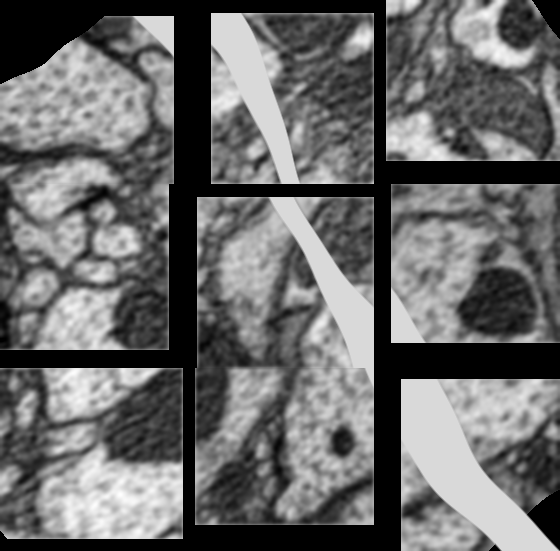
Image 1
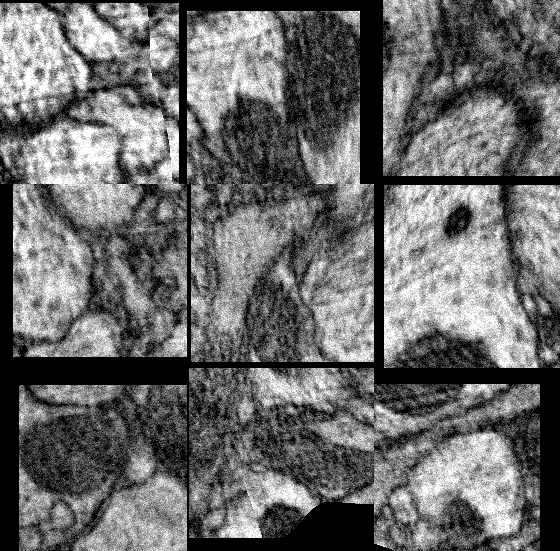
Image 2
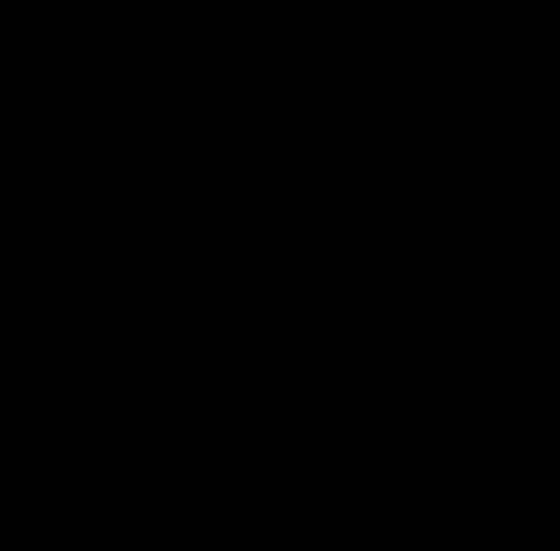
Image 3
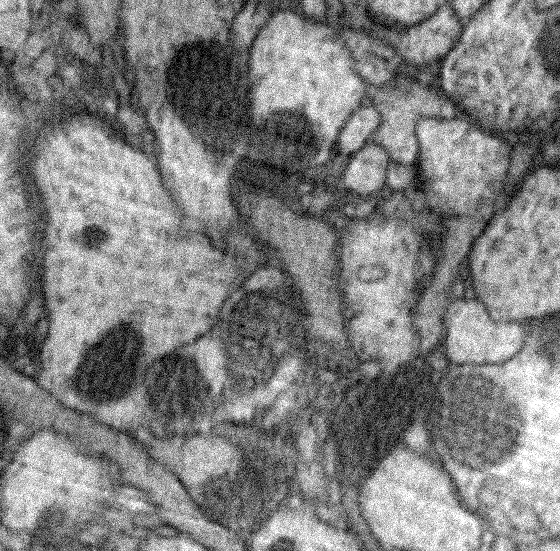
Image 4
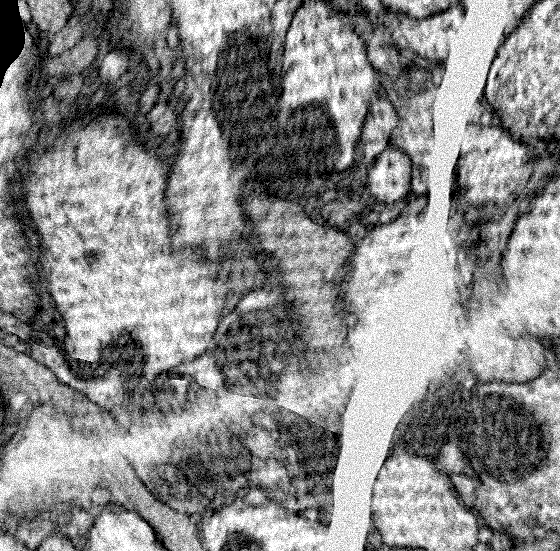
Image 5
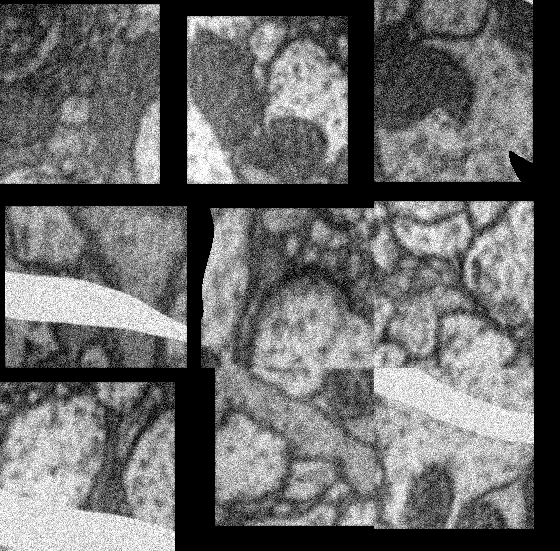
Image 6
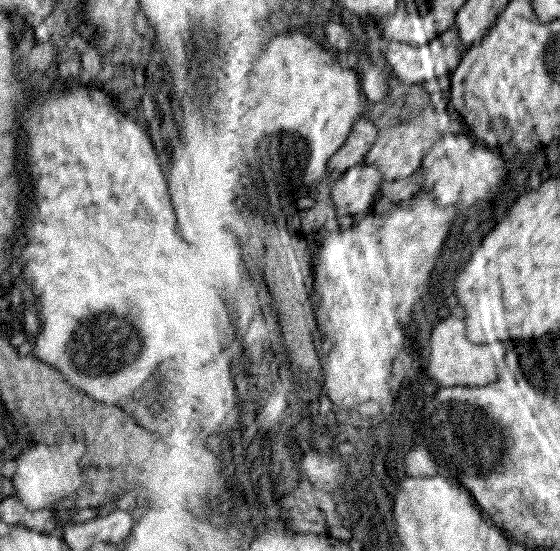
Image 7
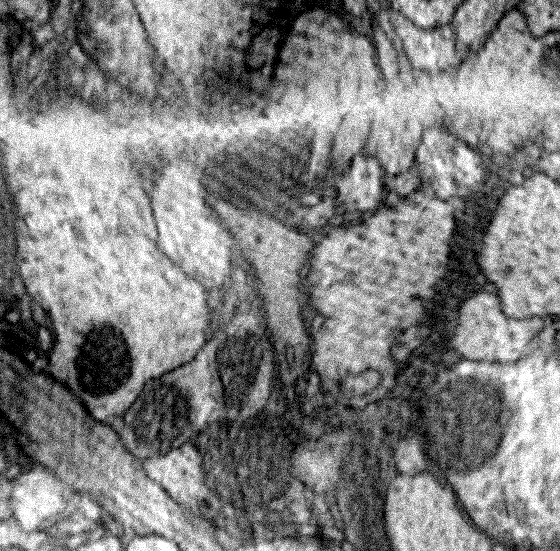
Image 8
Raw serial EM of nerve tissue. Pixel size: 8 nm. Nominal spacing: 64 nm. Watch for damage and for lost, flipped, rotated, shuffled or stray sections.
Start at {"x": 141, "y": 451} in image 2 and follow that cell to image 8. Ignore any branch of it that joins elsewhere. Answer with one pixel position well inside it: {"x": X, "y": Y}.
{"x": 408, "y": 460}

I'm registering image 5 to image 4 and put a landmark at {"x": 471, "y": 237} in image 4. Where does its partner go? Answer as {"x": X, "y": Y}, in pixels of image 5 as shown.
{"x": 500, "y": 244}

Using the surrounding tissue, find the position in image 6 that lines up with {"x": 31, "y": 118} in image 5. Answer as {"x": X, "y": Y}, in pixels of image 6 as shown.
{"x": 256, "y": 277}

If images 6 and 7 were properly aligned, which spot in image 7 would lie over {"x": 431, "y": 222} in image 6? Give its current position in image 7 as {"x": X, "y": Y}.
{"x": 425, "y": 43}

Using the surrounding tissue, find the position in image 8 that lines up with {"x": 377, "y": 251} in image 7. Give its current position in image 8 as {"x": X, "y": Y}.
{"x": 390, "y": 241}

